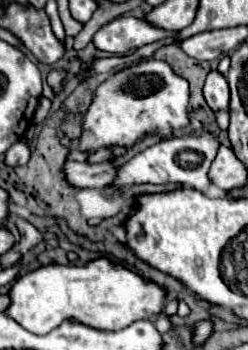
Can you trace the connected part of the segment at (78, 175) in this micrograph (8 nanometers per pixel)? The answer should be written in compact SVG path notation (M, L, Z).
M66 161L62 167L62 173L66 177L66 183L76 189L94 189L94 187L106 187L110 185L110 179L114 179L114 167L112 161L88 165L78 161Z

